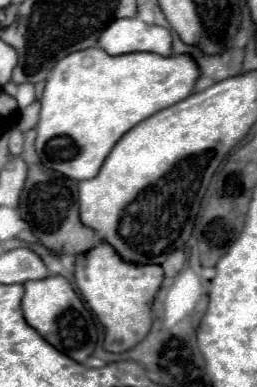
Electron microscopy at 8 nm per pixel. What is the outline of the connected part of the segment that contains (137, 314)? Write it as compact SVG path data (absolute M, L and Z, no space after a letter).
M99 242L99 246L91 248L89 252L75 256L75 282L89 308L107 328L105 350L125 352L147 336L153 324L153 296L163 282L163 268L159 264L127 262L111 244Z

